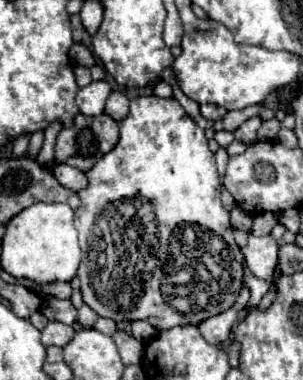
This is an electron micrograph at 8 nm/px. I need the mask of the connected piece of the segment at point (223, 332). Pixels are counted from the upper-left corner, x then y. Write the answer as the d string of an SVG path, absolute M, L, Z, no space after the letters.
M242 287L240 295L238 295L238 301L234 303L232 309L224 311L224 313L220 313L220 315L216 315L216 317L210 317L210 319L206 319L206 321L202 321L202 323L198 325L202 337L204 337L208 343L216 343L216 345L228 341L228 339L230 339L230 333L232 333L232 329L234 329L234 325L238 323L240 311L246 307L248 299L250 299L250 287Z

